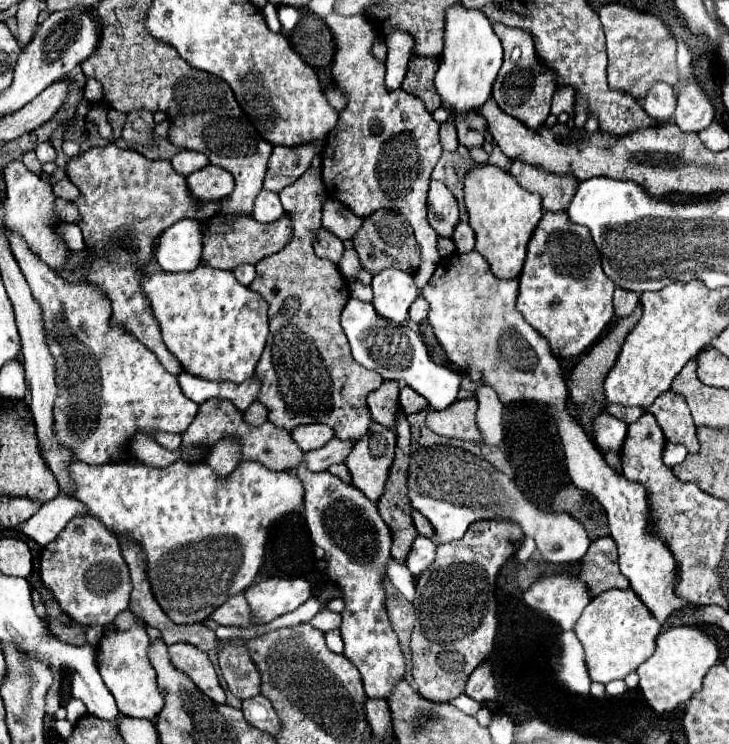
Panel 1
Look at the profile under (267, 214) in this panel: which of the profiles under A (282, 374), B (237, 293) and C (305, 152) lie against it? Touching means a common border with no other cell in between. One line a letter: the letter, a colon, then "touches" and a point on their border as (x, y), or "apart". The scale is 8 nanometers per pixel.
A: touches (281, 204)
B: apart
C: touches (271, 190)

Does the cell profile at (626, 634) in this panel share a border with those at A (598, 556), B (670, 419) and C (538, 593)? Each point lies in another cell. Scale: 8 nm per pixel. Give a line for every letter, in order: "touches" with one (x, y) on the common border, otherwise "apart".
A: touches (608, 589)
B: apart
C: touches (582, 613)

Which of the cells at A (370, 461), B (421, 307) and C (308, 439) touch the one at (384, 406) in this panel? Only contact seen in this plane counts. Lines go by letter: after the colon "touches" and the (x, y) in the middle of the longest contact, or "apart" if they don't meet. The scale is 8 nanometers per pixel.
A: touches (383, 424)
B: apart
C: apart

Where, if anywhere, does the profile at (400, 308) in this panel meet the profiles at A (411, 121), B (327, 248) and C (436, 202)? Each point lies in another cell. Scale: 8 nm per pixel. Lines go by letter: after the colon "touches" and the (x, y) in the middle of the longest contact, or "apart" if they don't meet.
A: touches (414, 283)
B: apart
C: apart

